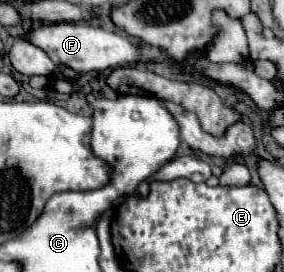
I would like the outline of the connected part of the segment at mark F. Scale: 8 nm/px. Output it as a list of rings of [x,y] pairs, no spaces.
[[[58,22],[58,24],[38,24],[32,30],[28,30],[26,40],[30,44],[36,44],[40,50],[48,52],[50,60],[58,66],[68,66],[76,70],[78,74],[92,72],[92,70],[106,70],[106,68],[118,68],[122,64],[132,64],[138,60],[162,60],[166,62],[166,54],[160,48],[140,44],[134,46],[126,36],[108,32],[104,28],[86,26],[82,22]]]

